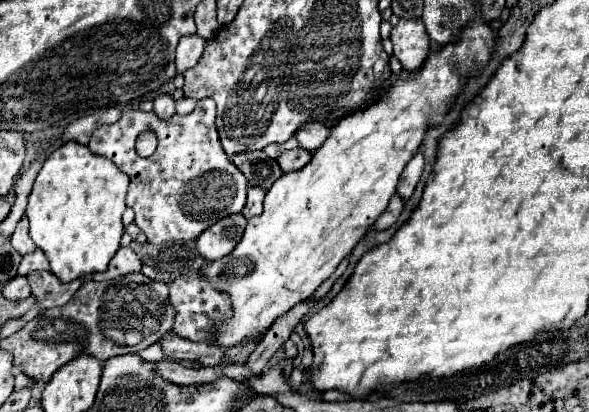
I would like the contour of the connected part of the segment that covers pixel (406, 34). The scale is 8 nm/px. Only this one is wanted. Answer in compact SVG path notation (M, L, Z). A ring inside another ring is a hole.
M399 20L391 30L393 54L407 72L421 68L429 54L429 36L421 20Z

